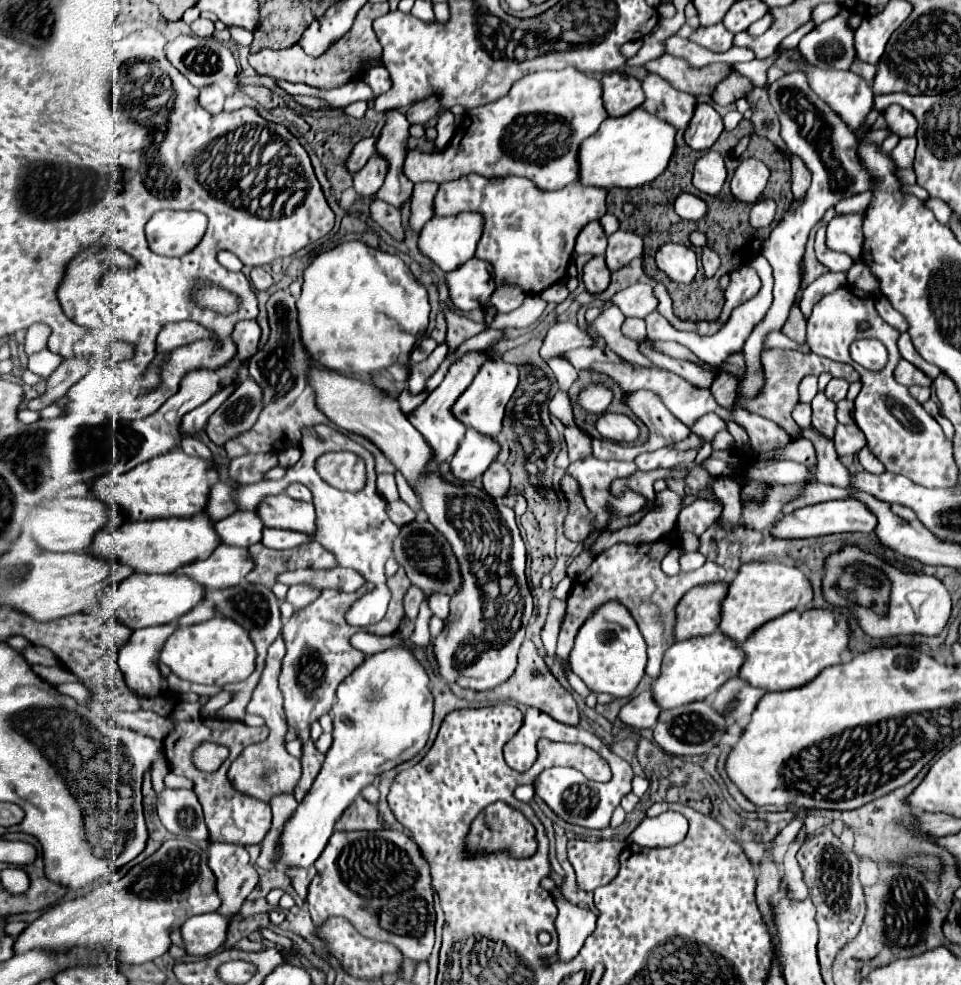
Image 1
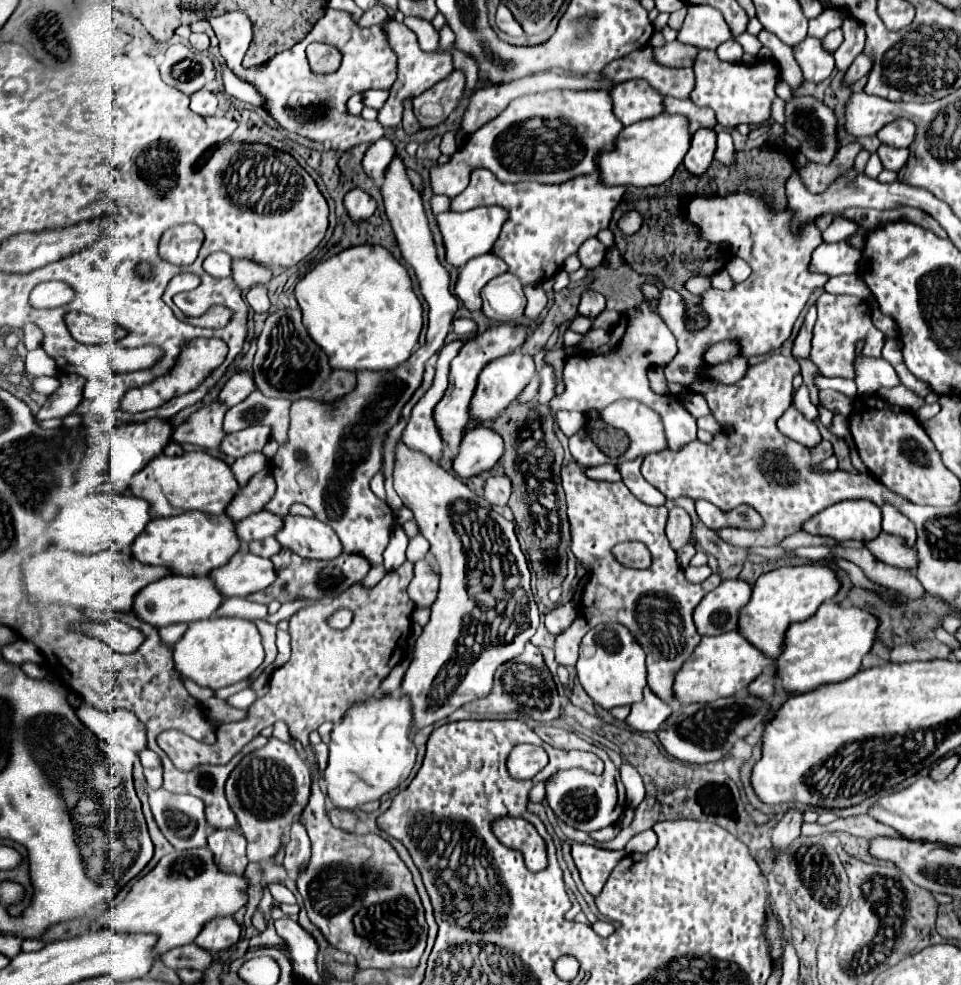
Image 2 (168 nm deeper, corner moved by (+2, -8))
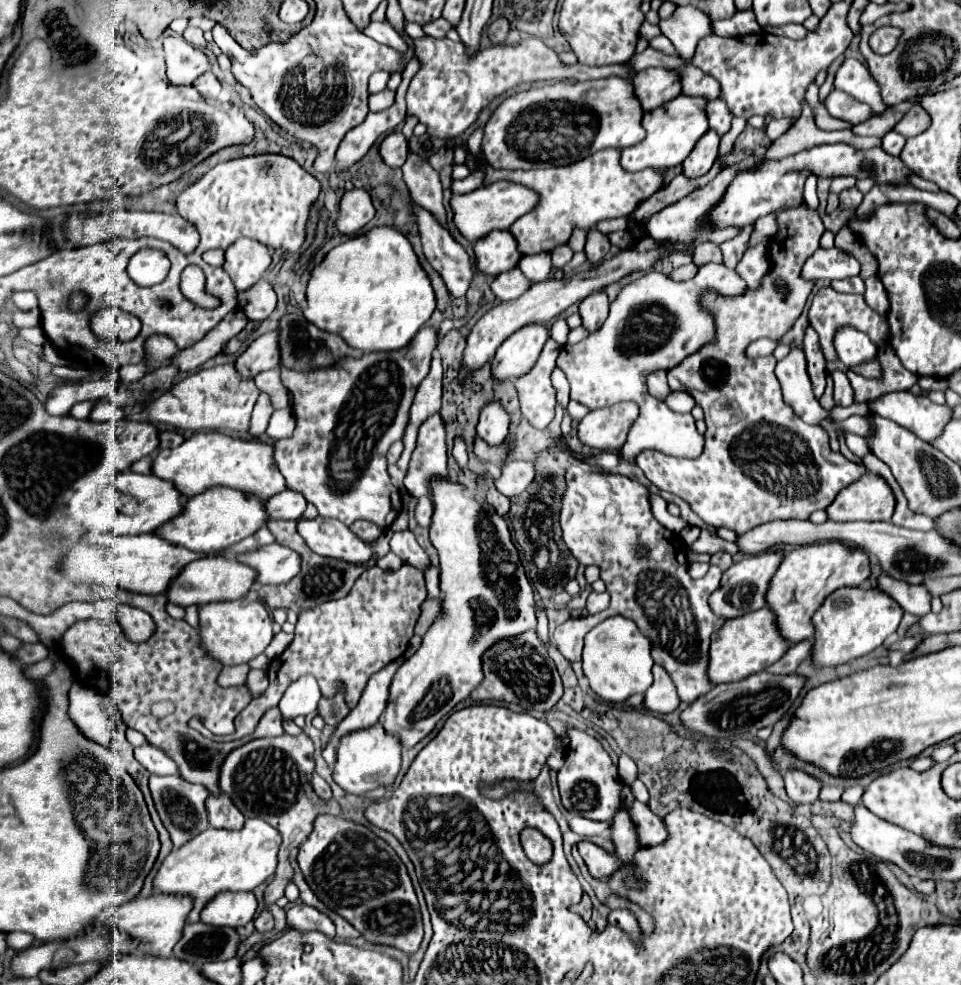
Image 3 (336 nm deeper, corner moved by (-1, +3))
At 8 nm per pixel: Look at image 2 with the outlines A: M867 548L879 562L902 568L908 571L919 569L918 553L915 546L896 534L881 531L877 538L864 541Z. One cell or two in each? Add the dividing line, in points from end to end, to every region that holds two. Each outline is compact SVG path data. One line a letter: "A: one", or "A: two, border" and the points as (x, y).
A: one

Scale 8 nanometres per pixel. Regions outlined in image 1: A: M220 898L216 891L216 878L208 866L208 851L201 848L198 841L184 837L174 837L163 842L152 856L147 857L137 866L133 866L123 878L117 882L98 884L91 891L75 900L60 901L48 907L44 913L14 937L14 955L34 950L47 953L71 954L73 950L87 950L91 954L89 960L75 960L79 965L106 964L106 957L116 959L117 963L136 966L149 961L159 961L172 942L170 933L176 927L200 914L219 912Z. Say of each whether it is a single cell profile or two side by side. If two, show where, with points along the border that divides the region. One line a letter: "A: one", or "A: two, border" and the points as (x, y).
A: one

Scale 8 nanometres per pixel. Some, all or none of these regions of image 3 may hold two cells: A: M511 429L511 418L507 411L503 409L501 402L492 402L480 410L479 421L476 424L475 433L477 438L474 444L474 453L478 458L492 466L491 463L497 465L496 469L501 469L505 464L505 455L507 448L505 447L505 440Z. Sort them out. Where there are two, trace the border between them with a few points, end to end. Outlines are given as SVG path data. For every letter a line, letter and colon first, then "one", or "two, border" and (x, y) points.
A: two, border (477, 438), (479, 437), (492, 446), (504, 444)

